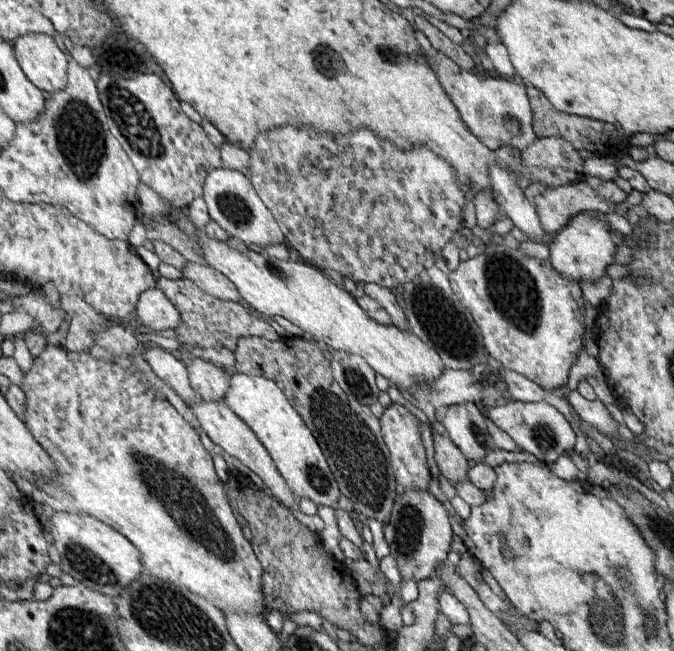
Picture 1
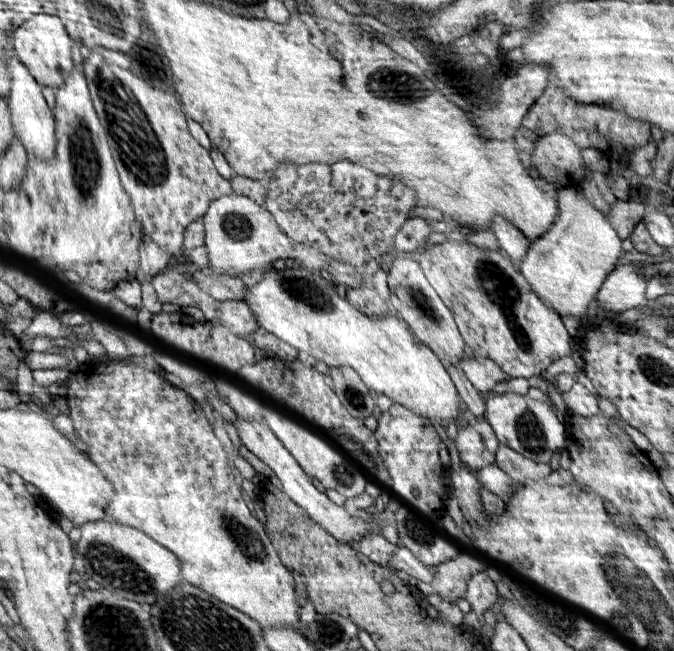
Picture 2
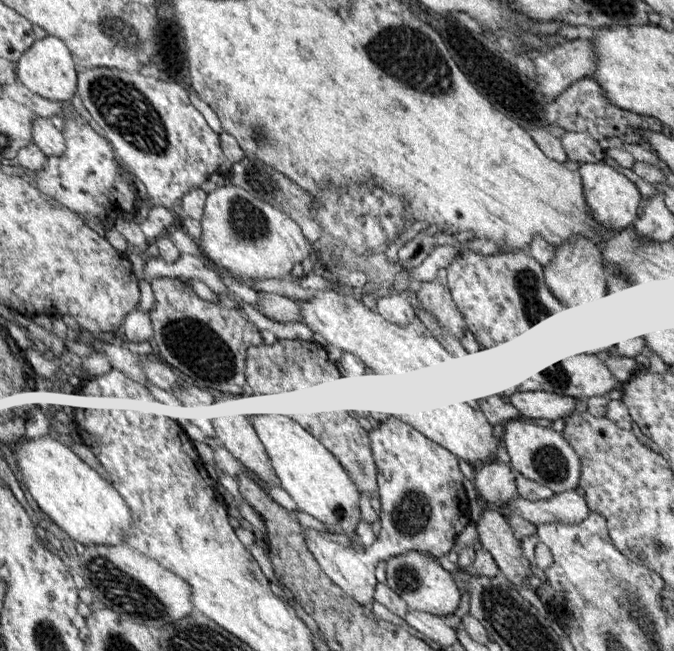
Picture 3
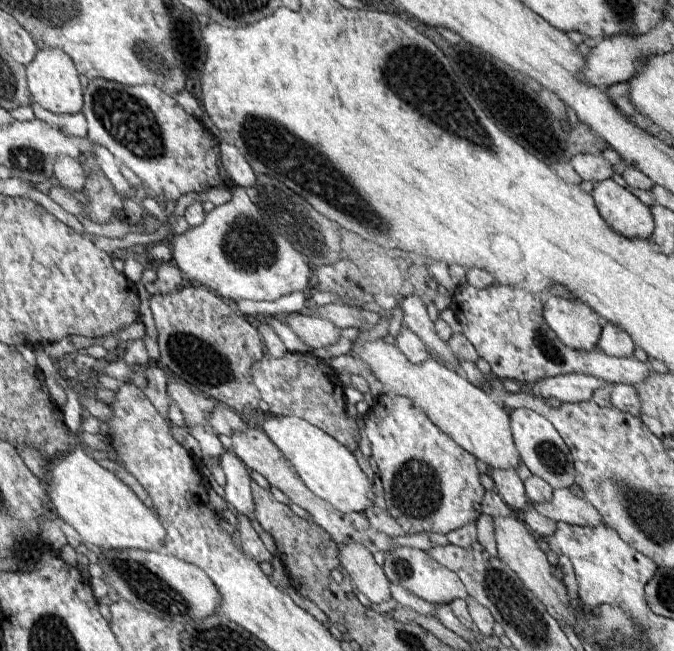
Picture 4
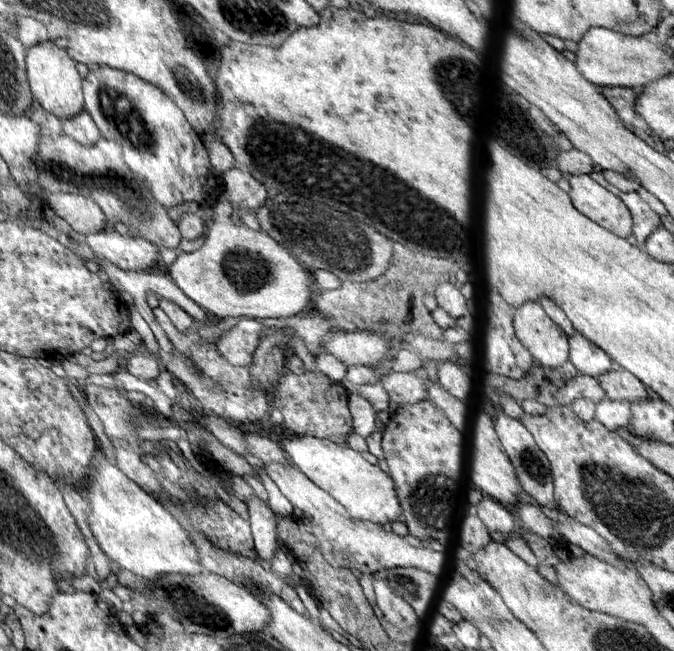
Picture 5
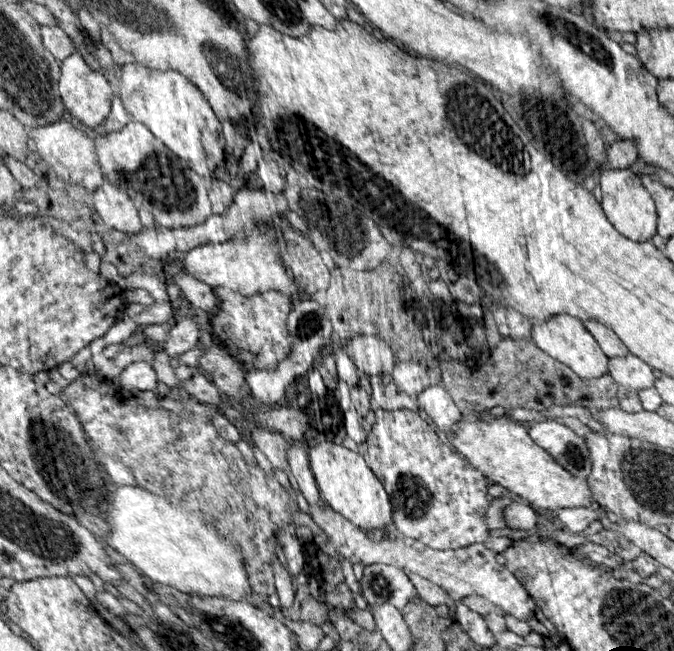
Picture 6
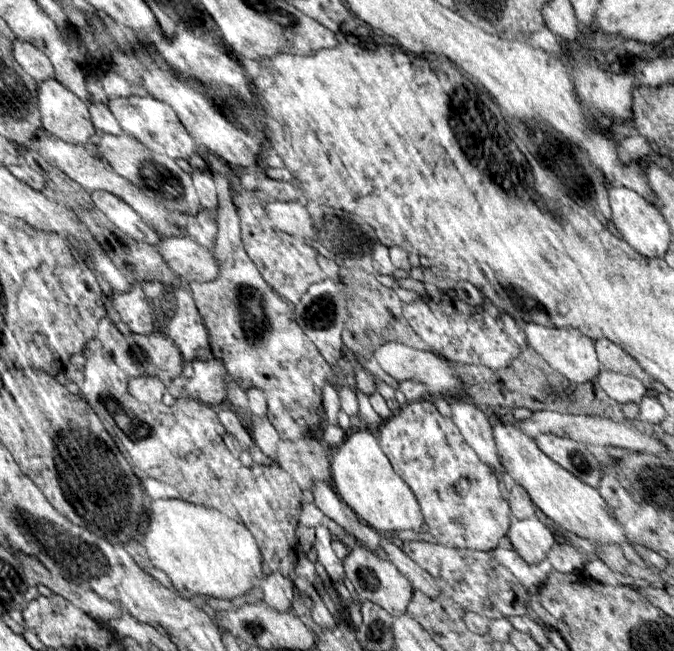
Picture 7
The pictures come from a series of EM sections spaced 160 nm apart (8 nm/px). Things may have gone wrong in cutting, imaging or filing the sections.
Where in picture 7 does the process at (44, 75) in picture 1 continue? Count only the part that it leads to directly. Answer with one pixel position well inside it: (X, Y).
(67, 119)

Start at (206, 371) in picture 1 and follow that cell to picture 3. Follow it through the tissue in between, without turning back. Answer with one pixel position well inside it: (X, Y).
(240, 439)

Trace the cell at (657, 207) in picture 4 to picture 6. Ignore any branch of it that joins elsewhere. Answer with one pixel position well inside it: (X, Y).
(671, 219)

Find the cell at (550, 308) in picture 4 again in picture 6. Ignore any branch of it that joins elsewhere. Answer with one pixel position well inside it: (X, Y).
(566, 338)

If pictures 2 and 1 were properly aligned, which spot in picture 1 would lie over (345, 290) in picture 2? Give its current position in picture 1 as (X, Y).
(365, 303)

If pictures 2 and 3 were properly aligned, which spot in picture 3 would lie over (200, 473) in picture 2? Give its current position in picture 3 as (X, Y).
(184, 491)

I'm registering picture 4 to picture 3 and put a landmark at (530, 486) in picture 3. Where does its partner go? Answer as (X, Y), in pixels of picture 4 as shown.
(527, 470)

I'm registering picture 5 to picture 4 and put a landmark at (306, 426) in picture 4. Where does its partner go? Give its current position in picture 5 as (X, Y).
(315, 437)

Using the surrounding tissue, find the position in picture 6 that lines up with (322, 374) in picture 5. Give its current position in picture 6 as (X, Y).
(322, 364)

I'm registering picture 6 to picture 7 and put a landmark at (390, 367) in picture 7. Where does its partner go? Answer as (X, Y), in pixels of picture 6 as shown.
(378, 373)

